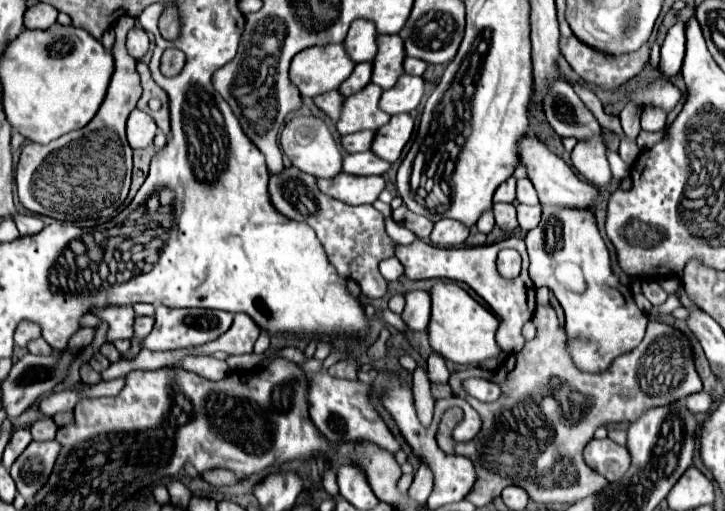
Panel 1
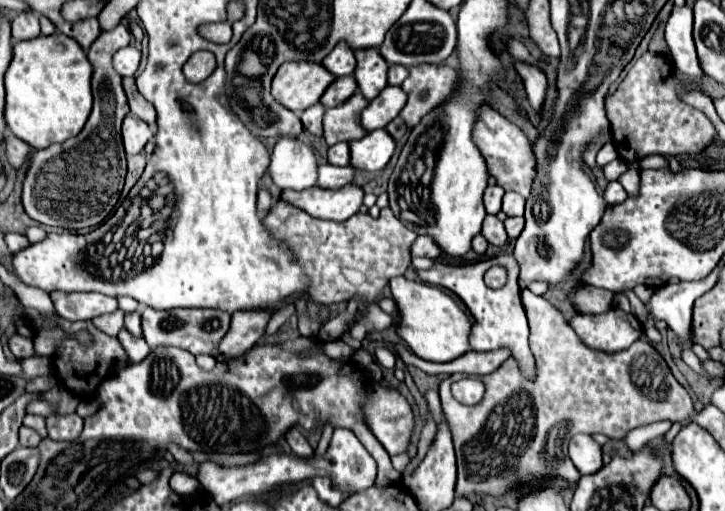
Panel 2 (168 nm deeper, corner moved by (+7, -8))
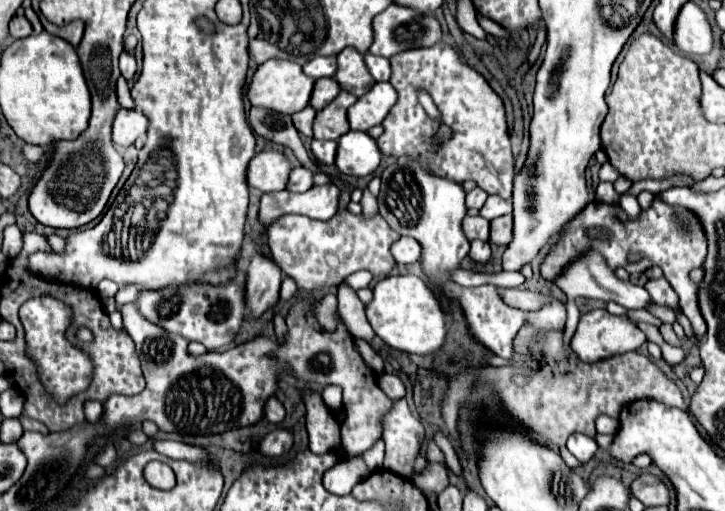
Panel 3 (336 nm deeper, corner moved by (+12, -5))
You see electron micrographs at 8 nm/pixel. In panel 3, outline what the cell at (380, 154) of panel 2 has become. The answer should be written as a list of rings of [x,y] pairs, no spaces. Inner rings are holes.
[[[348,132],[338,140],[336,168],[346,176],[368,176],[380,164],[380,150],[376,140],[366,132]]]

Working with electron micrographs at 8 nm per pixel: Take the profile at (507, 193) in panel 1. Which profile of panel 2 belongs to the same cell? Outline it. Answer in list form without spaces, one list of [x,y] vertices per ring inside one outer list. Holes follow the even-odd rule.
[[[491,185],[485,189],[485,195],[483,195],[483,201],[485,201],[485,209],[487,213],[493,213],[497,215],[501,211],[501,199],[503,199],[505,191],[499,187],[499,185]]]

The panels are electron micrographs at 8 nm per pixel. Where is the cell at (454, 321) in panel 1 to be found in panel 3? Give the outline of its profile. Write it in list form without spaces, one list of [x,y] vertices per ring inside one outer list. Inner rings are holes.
[[[386,276],[376,282],[372,302],[366,306],[368,322],[374,332],[390,346],[408,354],[434,354],[446,340],[446,316],[428,288],[418,276]]]

